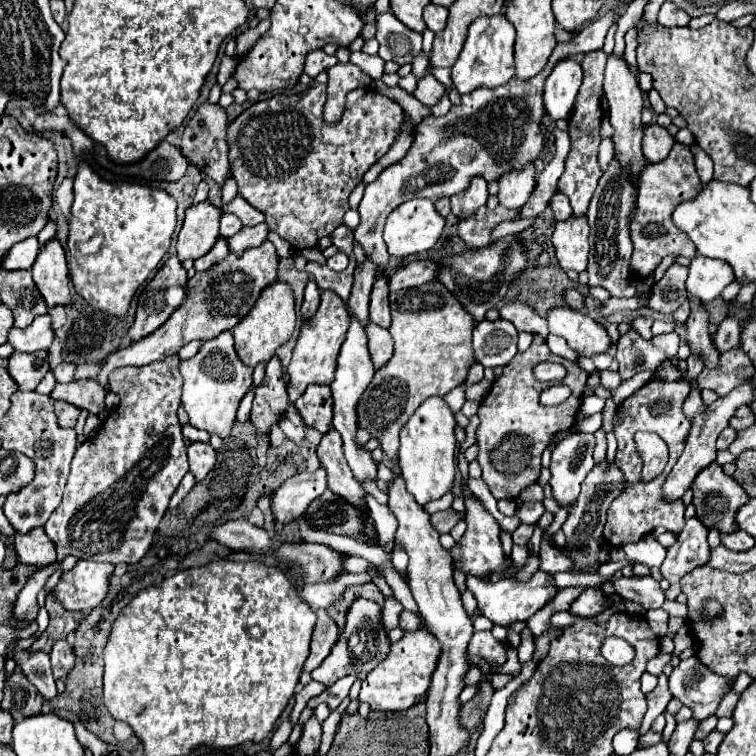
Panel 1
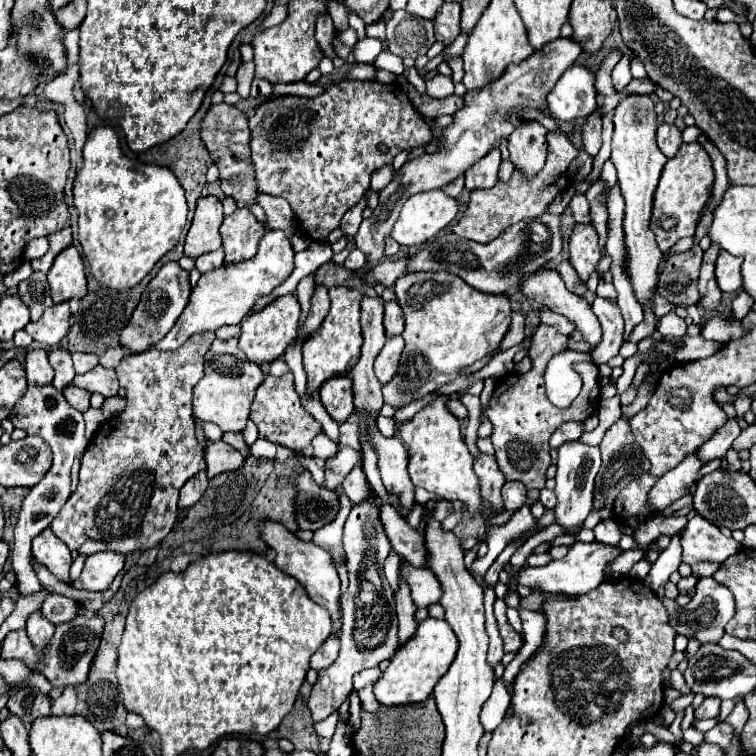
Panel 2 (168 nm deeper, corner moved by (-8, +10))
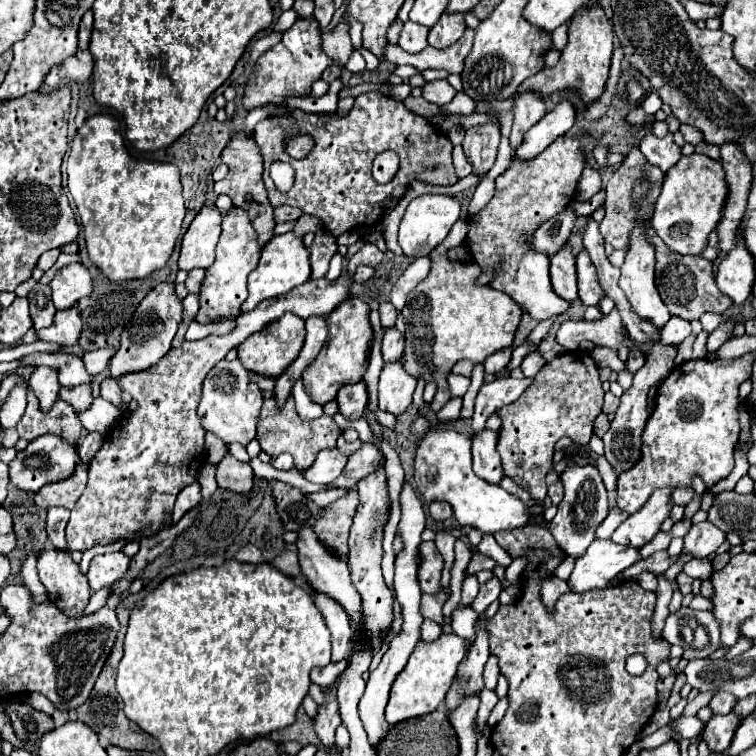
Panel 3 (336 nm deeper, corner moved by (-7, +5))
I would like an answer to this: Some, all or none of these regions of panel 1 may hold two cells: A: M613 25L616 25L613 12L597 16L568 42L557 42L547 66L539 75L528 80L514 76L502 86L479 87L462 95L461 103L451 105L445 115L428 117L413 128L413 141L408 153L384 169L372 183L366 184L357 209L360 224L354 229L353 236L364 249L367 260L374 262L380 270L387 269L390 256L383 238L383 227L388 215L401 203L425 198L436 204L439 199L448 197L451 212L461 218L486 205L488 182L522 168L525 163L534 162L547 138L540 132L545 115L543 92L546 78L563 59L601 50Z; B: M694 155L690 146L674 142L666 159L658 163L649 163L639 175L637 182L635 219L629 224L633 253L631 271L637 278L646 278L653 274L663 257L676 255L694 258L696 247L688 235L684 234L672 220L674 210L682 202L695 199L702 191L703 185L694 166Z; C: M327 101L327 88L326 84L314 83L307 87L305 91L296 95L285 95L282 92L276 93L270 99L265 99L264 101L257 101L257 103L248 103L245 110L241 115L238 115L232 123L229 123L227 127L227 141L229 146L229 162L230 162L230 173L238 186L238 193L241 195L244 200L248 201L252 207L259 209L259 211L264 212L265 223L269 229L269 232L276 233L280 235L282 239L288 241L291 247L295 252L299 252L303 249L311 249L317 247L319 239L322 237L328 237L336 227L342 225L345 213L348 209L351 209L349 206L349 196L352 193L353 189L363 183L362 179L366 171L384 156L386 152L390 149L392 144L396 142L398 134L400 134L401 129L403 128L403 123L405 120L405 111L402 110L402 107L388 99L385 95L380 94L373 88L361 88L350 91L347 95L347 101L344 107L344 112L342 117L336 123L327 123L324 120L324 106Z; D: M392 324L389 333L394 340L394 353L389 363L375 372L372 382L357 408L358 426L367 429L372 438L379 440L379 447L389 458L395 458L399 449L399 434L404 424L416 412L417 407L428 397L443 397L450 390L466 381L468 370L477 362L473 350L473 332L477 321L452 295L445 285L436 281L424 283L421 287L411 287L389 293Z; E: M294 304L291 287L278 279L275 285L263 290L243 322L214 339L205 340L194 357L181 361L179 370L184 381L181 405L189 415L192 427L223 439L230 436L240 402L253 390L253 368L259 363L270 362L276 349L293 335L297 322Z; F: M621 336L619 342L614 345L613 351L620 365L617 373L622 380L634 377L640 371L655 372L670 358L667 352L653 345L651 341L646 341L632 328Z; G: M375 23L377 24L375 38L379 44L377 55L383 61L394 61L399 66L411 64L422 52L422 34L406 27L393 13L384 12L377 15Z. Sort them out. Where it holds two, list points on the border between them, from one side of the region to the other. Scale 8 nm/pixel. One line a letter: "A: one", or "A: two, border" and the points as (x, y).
A: two, border (487, 182), (480, 174), (476, 174), (465, 188), (448, 197)
B: one
C: one
D: one
E: two, border (231, 330), (232, 346), (236, 356), (245, 365), (252, 368)
F: one
G: one

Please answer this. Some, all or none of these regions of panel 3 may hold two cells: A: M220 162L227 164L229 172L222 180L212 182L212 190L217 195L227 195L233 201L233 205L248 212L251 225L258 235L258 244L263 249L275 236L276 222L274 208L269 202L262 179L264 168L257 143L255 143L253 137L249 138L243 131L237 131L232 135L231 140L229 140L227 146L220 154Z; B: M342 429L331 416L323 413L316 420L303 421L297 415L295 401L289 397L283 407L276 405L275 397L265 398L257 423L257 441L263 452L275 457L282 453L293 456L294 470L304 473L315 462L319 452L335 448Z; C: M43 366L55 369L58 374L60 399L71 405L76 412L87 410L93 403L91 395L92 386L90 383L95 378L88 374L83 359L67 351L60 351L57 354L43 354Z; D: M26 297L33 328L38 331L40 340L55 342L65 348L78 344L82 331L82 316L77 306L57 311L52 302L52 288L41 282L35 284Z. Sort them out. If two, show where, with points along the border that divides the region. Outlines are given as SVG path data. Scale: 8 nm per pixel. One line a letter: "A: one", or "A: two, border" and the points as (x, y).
A: one
B: one
C: two, border (89, 383), (86, 382), (72, 386), (64, 385), (62, 387)
D: two, border (57, 311), (50, 324), (38, 331)

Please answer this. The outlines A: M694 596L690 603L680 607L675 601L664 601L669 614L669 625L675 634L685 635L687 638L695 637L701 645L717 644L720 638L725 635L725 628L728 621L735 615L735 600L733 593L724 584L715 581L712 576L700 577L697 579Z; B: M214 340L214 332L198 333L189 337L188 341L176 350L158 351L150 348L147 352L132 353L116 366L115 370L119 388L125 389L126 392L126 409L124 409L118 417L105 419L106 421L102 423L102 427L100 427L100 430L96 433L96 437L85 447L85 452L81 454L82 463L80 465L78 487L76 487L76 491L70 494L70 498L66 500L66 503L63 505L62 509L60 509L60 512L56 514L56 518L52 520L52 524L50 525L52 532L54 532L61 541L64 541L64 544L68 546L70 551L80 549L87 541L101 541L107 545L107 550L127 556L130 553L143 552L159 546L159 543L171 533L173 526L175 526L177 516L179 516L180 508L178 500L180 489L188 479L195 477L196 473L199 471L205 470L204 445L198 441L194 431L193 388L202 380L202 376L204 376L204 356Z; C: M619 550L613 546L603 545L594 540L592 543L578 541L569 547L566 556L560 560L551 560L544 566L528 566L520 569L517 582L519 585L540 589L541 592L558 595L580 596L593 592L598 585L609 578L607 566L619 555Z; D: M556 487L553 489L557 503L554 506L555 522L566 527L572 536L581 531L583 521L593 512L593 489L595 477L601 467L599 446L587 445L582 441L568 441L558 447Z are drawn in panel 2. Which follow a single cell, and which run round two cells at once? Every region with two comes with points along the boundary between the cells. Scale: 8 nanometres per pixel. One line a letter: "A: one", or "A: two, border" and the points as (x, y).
A: one
B: one
C: one
D: one

